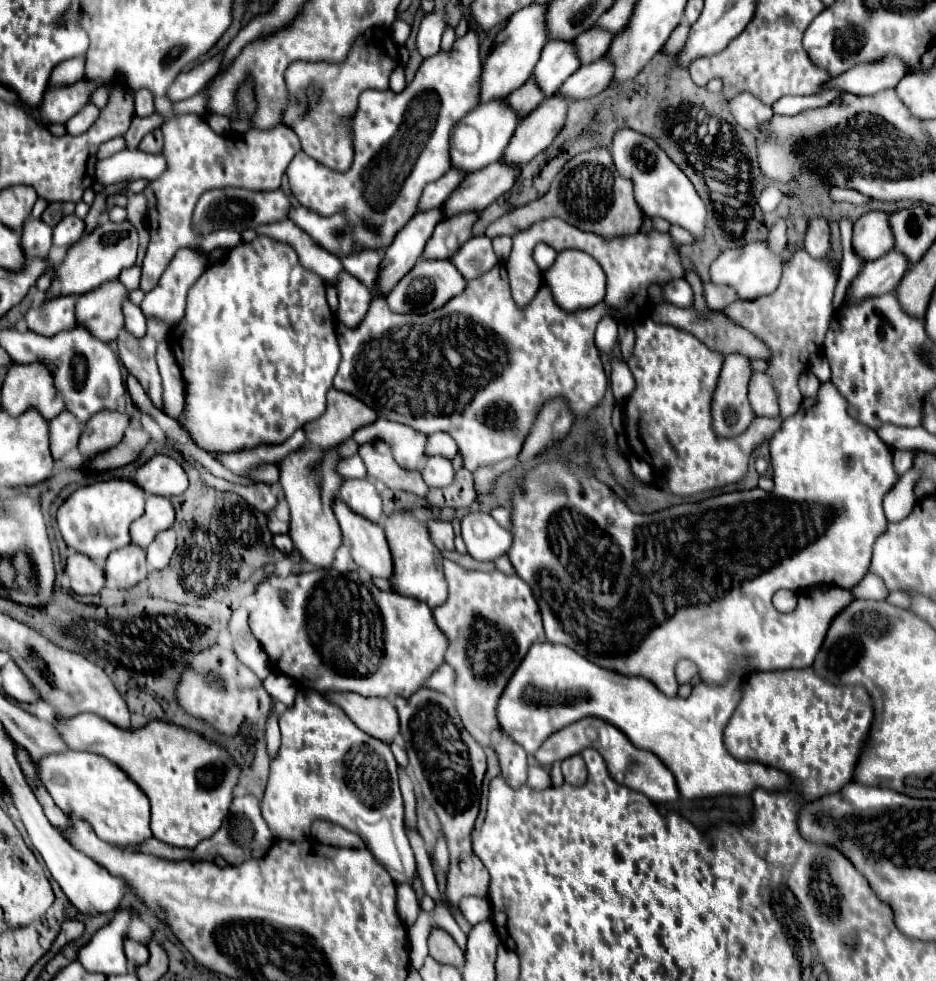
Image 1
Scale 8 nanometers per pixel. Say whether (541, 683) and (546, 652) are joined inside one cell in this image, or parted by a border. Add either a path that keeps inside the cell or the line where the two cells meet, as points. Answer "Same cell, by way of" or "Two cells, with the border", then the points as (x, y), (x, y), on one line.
Same cell, by way of (543, 668)

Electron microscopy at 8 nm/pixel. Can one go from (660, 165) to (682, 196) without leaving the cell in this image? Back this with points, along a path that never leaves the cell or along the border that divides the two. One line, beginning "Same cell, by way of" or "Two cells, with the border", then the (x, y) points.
Same cell, by way of (678, 178)

